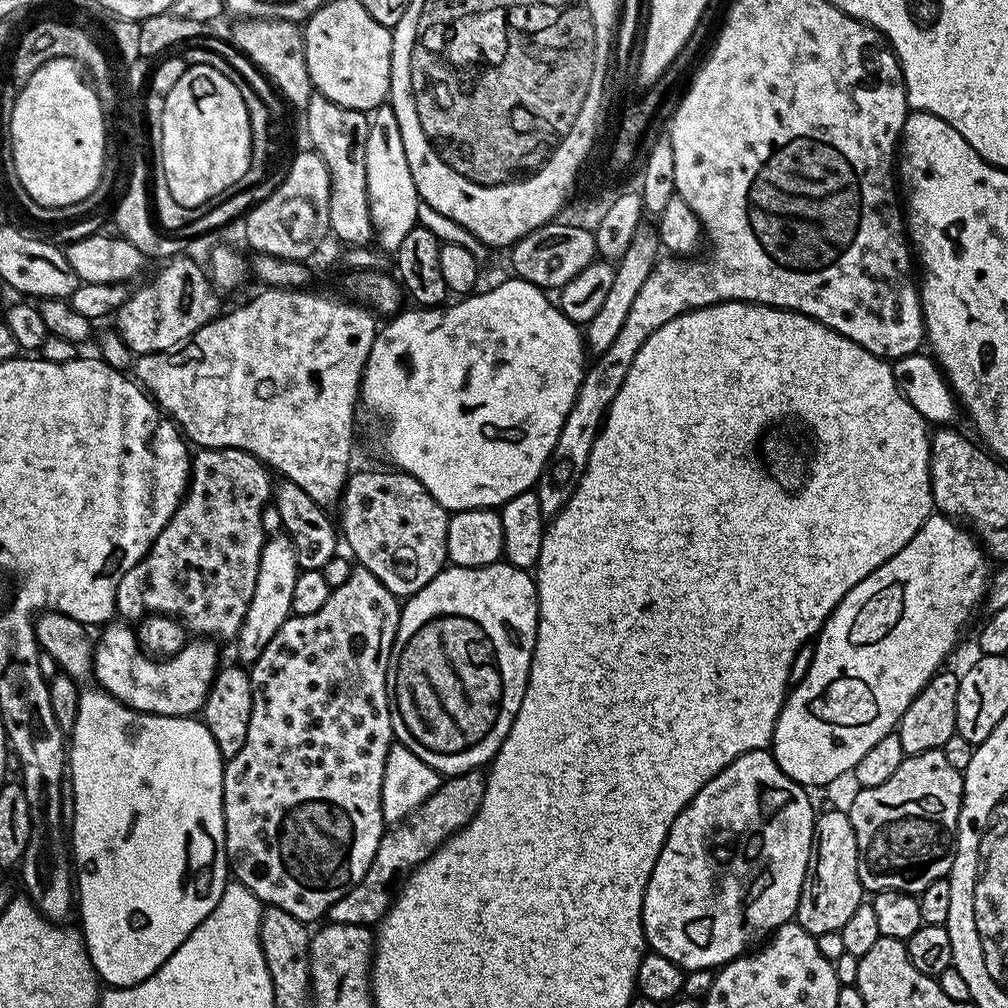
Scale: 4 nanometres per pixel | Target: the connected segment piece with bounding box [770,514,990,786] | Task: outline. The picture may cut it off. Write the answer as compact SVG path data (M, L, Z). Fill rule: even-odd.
M933 514L918 530L918 534L914 534L914 538L910 538L910 542L906 542L906 546L902 546L902 550L898 550L898 554L894 554L886 563L878 566L878 570L874 570L866 578L862 578L862 582L858 582L858 586L854 586L854 590L850 590L850 594L846 594L846 598L842 598L842 602L838 602L838 606L829 614L828 621L815 637L816 649L812 652L812 661L809 662L804 677L797 684L795 681L794 687L785 696L784 704L780 707L780 713L774 726L770 745L772 757L776 760L776 765L793 782L811 786L811 784L828 784L831 780L838 779L839 776L847 777L852 768L858 766L860 759L869 752L870 746L875 746L878 742L882 742L882 738L893 735L906 706L910 706L910 702L924 689L926 682L930 682L930 678L945 667L944 659L951 654L952 647L955 646L956 639L959 638L960 631L964 628L964 623L971 618L976 603L979 600L981 603L982 597L987 593L990 583L988 564L990 565L989 557L980 541L972 535L969 529L948 519L947 516Z

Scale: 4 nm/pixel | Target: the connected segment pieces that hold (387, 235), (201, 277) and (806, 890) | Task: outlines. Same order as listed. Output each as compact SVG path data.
M388 102L381 104L368 116L366 190L375 243L380 243L388 254L395 254L402 246L406 234L417 227L418 206L422 201L410 174L410 162L406 162L406 146L402 146L402 130L398 130L398 118Z
M181 254L169 259L161 268L164 269L153 278L152 284L144 285L136 293L133 291L125 304L114 313L116 332L119 333L125 345L136 356L145 356L155 352L170 352L181 347L185 342L191 340L198 330L202 330L202 326L206 326L210 321L215 320L222 312L220 300L216 297L218 289L212 283L209 273L205 269L203 272L188 257L188 254Z
M847 811L820 812L816 817L816 825L812 831L812 853L806 870L806 878L802 882L802 894L798 898L795 923L802 926L812 936L839 932L842 926L846 926L850 914L858 910L858 906L865 899L866 889L860 885L858 878L858 842L854 838L854 826L850 826L850 818Z

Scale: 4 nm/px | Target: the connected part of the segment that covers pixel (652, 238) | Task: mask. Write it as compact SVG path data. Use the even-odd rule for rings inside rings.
M648 222L641 223L634 238L630 238L626 254L622 254L622 258L615 261L614 283L602 307L583 329L582 335L586 341L587 351L593 357L604 353L613 344L614 338L618 338L618 330L622 330L622 325L626 323L626 314L630 314L630 306L634 306L634 298L638 298L638 290L642 290L646 278L650 278L650 270L656 265L661 252L660 235L656 233L655 227Z

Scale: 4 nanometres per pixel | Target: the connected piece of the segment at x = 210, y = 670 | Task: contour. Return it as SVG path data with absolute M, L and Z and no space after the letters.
M109 623L101 632L104 633L100 640L98 636L92 653L92 676L115 700L135 712L149 712L155 716L195 717L203 709L222 664L216 653L217 645L211 639L192 638L178 654L153 658L140 647L135 631L127 623Z

